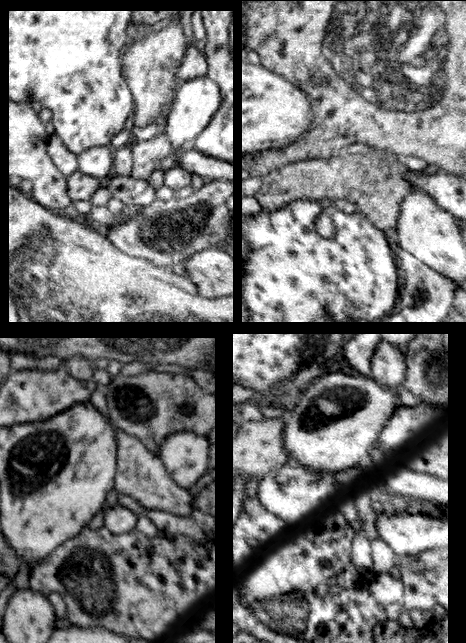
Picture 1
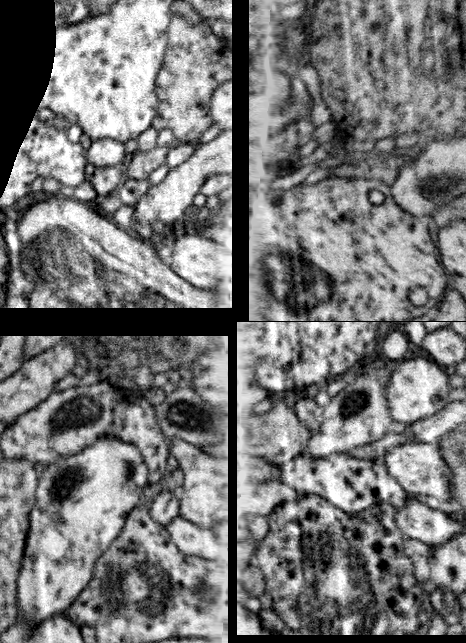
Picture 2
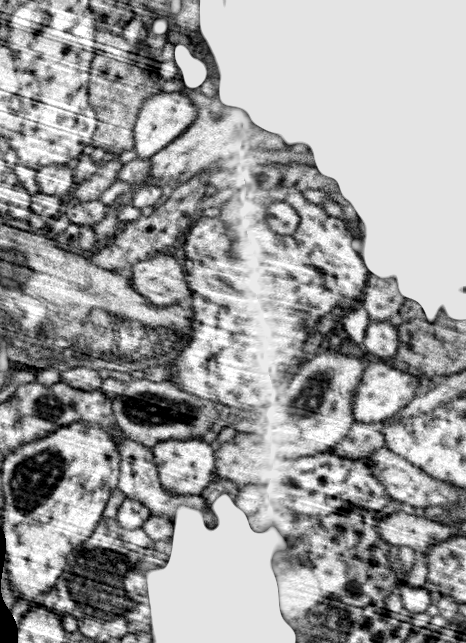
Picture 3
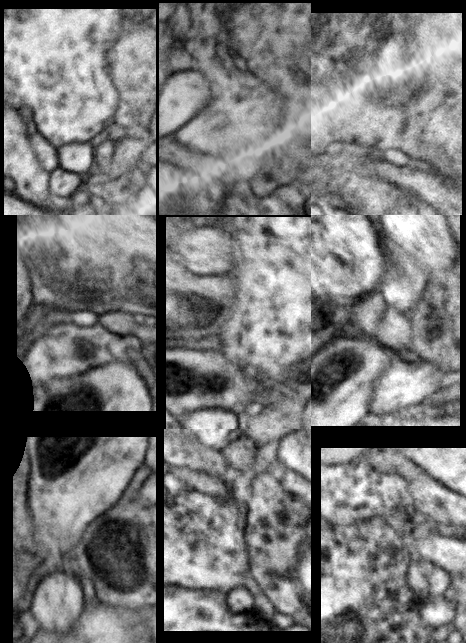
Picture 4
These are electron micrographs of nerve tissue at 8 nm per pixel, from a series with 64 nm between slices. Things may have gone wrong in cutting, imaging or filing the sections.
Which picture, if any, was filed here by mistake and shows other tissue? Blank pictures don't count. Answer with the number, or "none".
none

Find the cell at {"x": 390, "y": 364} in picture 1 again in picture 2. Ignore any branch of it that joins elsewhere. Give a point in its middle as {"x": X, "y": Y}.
{"x": 446, "y": 349}

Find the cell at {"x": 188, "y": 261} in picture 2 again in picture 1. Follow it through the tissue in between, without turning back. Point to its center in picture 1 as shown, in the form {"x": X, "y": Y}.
{"x": 215, "y": 274}

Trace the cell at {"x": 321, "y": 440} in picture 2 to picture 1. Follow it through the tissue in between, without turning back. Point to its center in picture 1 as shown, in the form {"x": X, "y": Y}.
{"x": 335, "y": 420}

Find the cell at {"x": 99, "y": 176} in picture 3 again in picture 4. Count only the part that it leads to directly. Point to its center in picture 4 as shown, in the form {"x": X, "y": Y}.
{"x": 129, "y": 151}

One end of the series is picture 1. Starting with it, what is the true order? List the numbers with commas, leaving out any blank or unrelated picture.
1, 4, 3, 2

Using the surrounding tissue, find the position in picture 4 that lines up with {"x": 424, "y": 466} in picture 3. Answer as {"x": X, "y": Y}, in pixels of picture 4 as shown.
{"x": 449, "y": 483}

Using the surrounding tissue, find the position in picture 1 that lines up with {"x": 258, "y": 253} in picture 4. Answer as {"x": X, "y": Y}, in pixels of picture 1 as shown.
{"x": 260, "y": 269}

